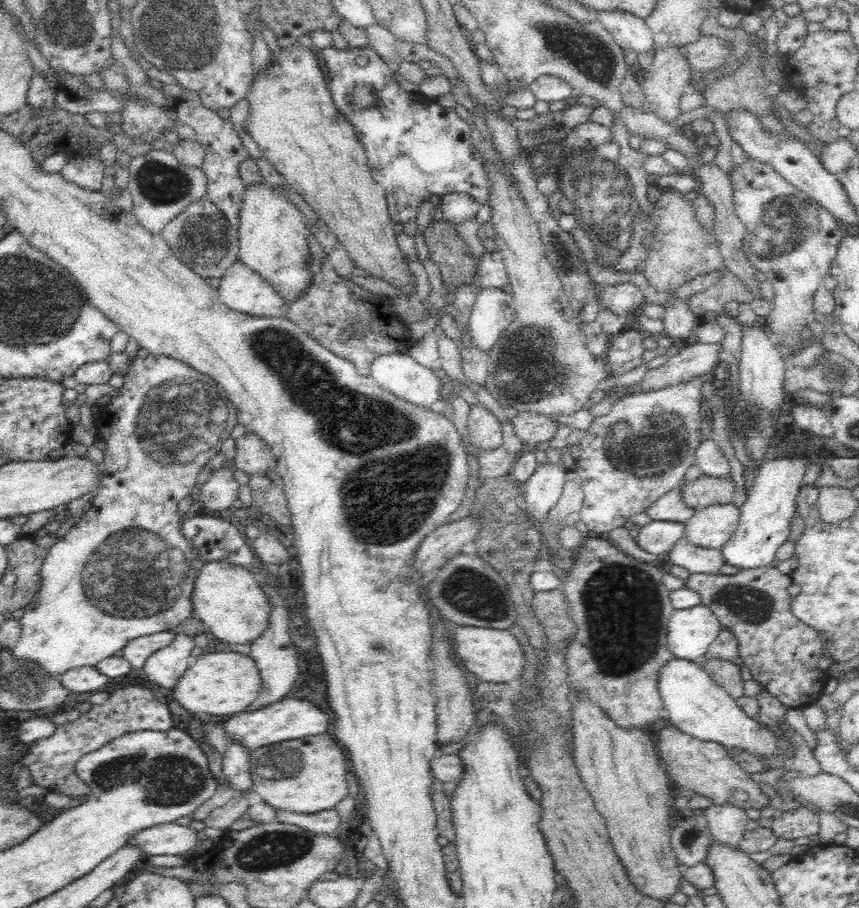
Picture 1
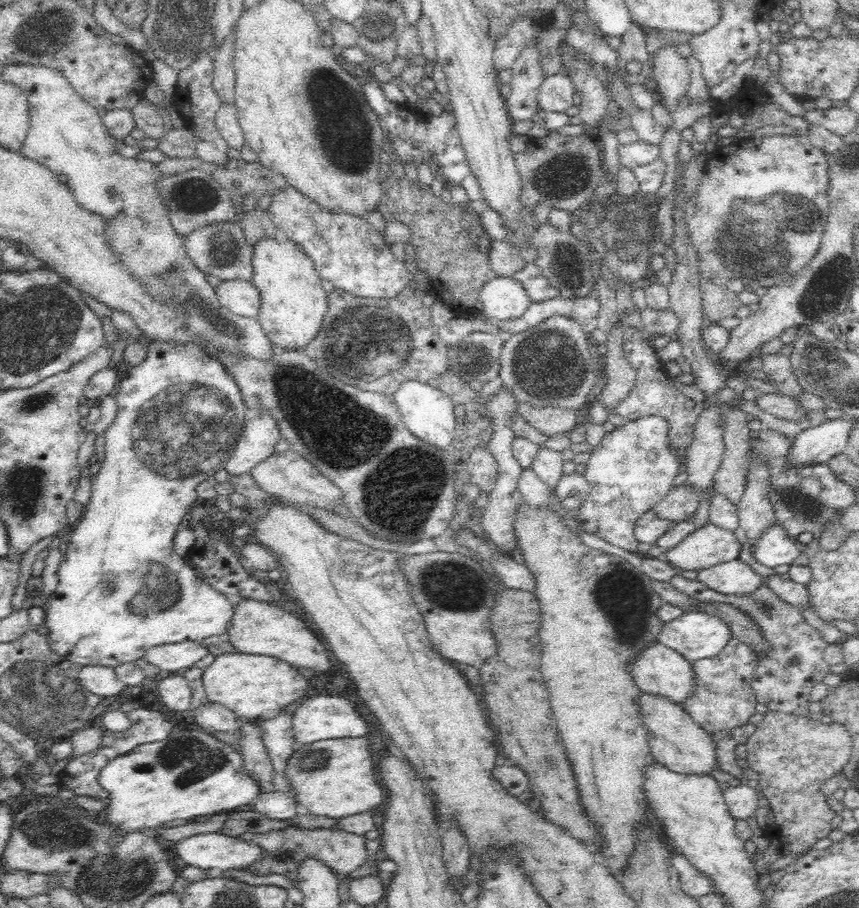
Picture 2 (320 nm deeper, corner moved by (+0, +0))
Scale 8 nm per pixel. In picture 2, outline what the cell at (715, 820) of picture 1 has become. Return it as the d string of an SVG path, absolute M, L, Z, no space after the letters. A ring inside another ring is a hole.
M752 783L728 787L723 791L723 797L736 820L747 820L762 803L757 786Z

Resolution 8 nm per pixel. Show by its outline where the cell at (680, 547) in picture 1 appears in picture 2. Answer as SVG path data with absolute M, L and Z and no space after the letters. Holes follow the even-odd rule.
M740 558L697 573L698 582L730 597L749 597L764 585L763 578Z

